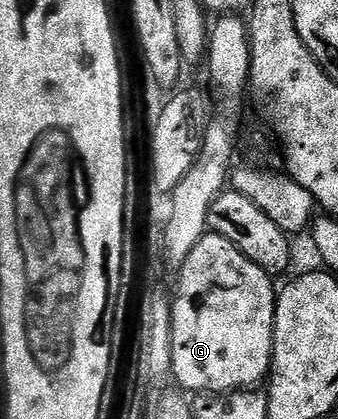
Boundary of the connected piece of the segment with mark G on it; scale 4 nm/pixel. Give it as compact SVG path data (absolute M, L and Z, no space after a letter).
M209 231L178 266L178 273L176 297L171 298L174 381L203 395L252 391L263 386L272 372L278 296L268 270L242 255L230 239Z

